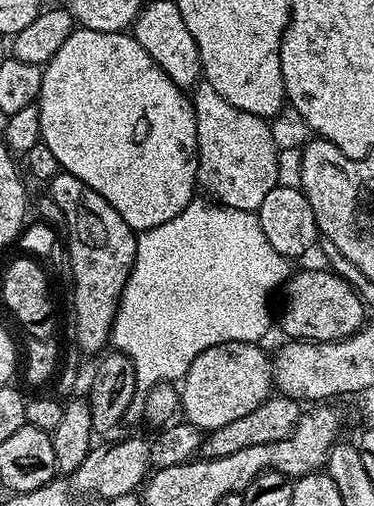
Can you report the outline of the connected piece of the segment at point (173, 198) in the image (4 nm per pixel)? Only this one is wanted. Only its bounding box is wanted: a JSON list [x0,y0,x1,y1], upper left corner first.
[38,27,199,233]

